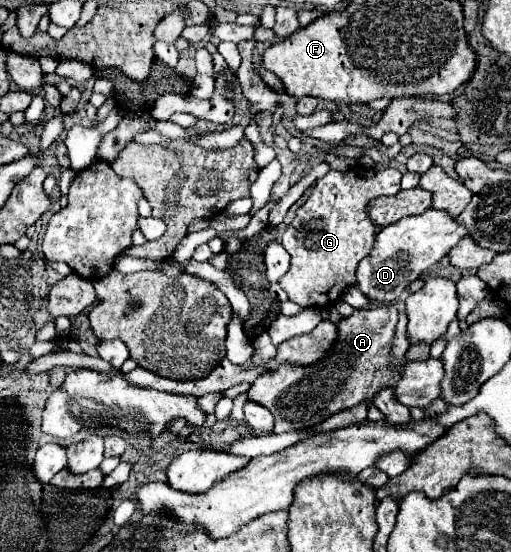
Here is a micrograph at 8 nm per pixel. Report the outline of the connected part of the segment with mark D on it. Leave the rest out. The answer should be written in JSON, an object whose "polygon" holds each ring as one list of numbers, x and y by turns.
{"polygon":[[433,210,419,216,407,216,383,230,379,230,373,250,367,258,361,260,357,268,357,286,375,302,393,302,401,292,417,280,423,272,435,266,449,250,467,234,467,228,459,224,447,210]]}

